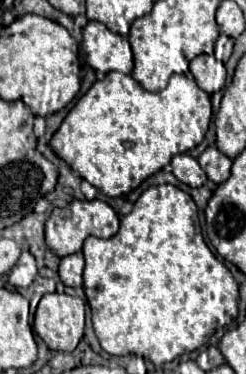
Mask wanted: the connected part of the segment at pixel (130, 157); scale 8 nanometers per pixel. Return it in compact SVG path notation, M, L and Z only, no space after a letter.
M111 71L79 97L49 141L51 149L107 197L137 189L173 155L197 147L211 123L211 99L195 79L173 75L163 91L145 91L131 75Z

